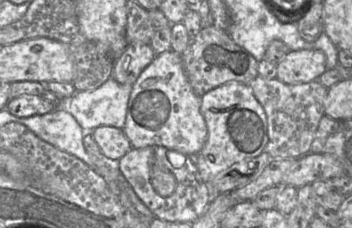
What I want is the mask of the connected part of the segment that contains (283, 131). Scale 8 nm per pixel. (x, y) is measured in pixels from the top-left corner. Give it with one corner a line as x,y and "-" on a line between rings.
257,76
248,84
267,116
268,143
265,152
272,159
298,159
311,152
311,144
325,115
324,102
328,88
319,81
288,85
277,78

